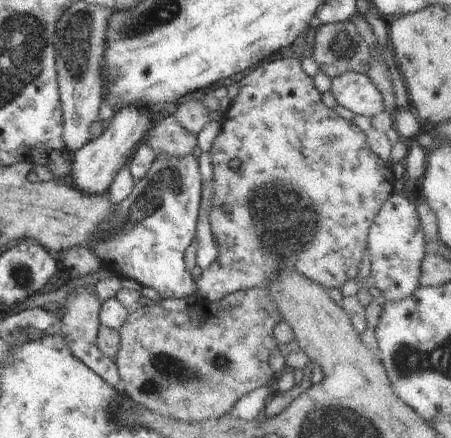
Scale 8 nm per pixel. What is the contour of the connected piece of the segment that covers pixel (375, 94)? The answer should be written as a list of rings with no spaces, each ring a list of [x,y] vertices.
[[[350,71],[331,79],[330,92],[340,106],[372,118],[384,112],[383,98],[367,75]]]

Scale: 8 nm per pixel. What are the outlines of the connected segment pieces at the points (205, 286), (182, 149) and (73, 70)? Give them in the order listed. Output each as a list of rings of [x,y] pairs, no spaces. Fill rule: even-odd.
[[[278,58],[272,62],[266,62],[259,68],[252,69],[252,72],[246,72],[237,84],[238,97],[231,101],[228,110],[225,111],[220,133],[216,136],[211,148],[214,200],[212,200],[212,210],[210,210],[210,226],[218,254],[217,259],[208,268],[203,269],[202,274],[196,279],[197,297],[204,298],[211,304],[230,293],[251,288],[267,289],[270,284],[265,278],[276,276],[278,271],[282,272],[286,268],[296,270],[300,276],[307,276],[308,280],[312,280],[314,284],[320,284],[320,288],[327,291],[340,288],[347,280],[355,280],[362,254],[369,250],[370,227],[373,225],[382,204],[399,187],[392,169],[368,148],[365,132],[353,120],[349,121],[340,117],[334,109],[322,103],[321,92],[314,86],[312,79],[304,73],[301,61],[297,58]],[[232,160],[236,160],[240,164],[238,172],[230,168]]]
[[[168,116],[156,126],[146,132],[148,139],[144,140],[146,146],[150,146],[157,153],[166,153],[168,156],[184,156],[198,152],[197,136],[184,130],[174,116]]]
[[[82,2],[66,7],[56,23],[53,42],[60,102],[63,112],[62,140],[72,153],[93,139],[94,122],[100,122],[104,78],[100,62],[104,58],[108,18],[113,9]]]

